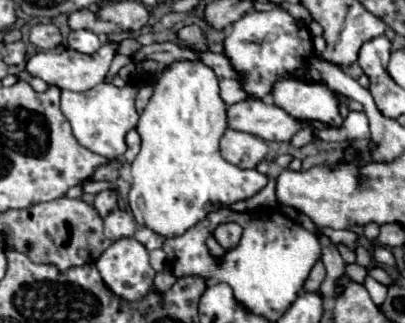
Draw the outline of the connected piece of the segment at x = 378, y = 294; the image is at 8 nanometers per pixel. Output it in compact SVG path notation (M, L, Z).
M366 278L364 286L370 294L372 301L381 306L386 299L388 287L376 281L374 278Z

